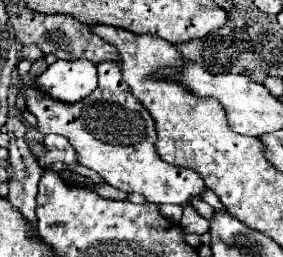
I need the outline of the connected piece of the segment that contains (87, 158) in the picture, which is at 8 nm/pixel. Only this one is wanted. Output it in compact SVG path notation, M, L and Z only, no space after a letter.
M100 62L98 88L84 100L66 104L48 98L36 82L36 76L24 74L16 78L18 94L26 100L26 110L36 116L36 130L40 134L60 134L76 150L78 164L98 172L110 186L126 192L138 192L154 204L190 204L192 196L200 196L206 188L196 172L176 168L160 160L154 150L156 130L148 110L136 100L122 80L118 62Z

